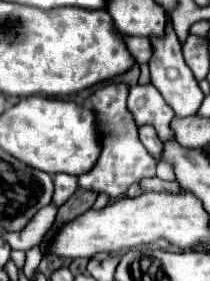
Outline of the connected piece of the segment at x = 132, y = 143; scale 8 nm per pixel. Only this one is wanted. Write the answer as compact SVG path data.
M124 82L106 84L90 96L92 108L96 112L96 122L100 122L100 130L104 130L104 150L100 152L96 166L88 174L80 176L80 186L96 192L106 192L110 198L120 198L130 184L156 176L156 160L148 154L148 150L144 150L138 138L138 126L132 118L132 112L126 108L126 96L128 84Z

